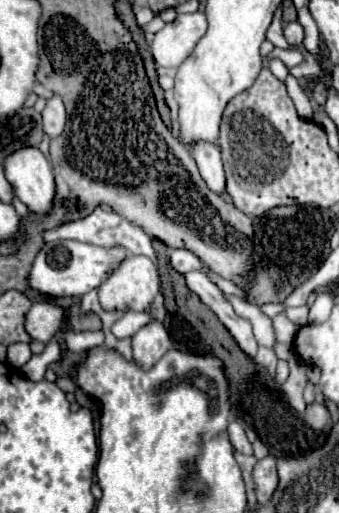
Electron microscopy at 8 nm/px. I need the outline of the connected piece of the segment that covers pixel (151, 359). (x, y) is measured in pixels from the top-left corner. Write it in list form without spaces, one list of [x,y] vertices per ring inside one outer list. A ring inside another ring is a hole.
[[[158,320],[142,326],[132,336],[132,350],[134,350],[134,362],[138,362],[142,368],[152,368],[172,346],[170,332],[166,326]]]

